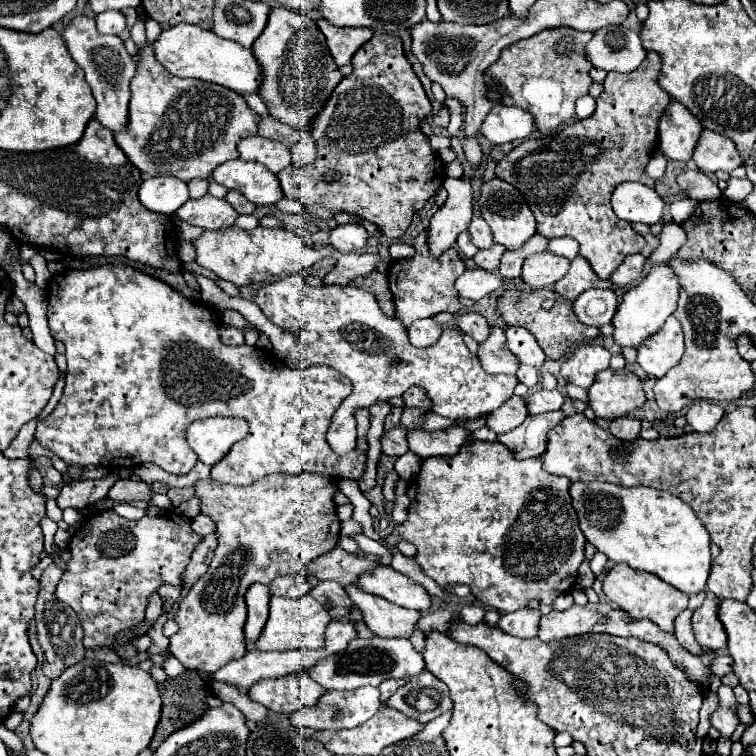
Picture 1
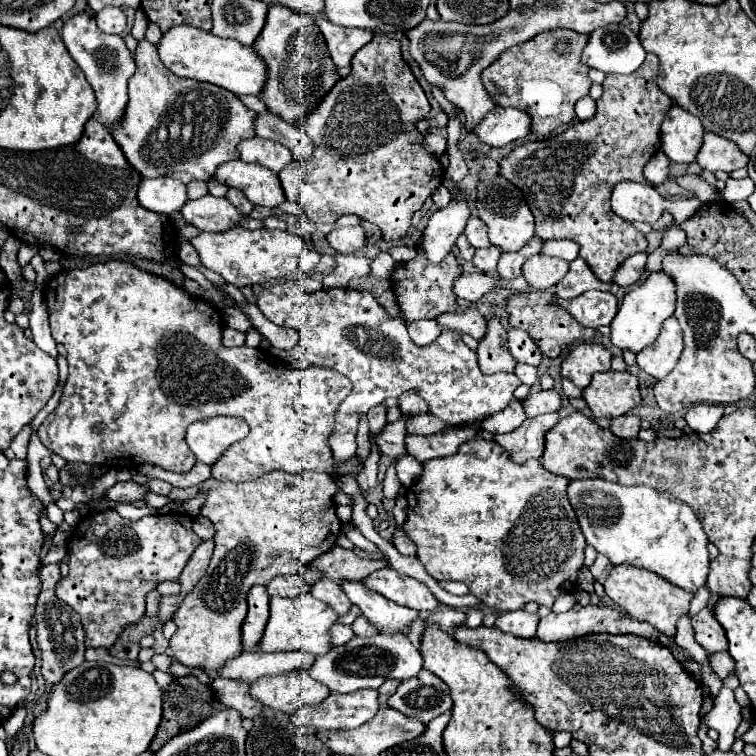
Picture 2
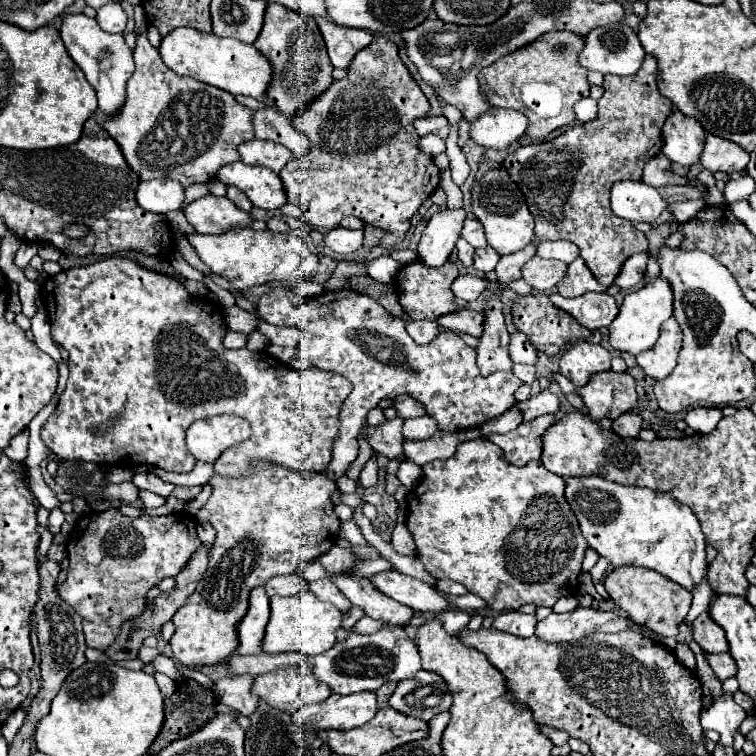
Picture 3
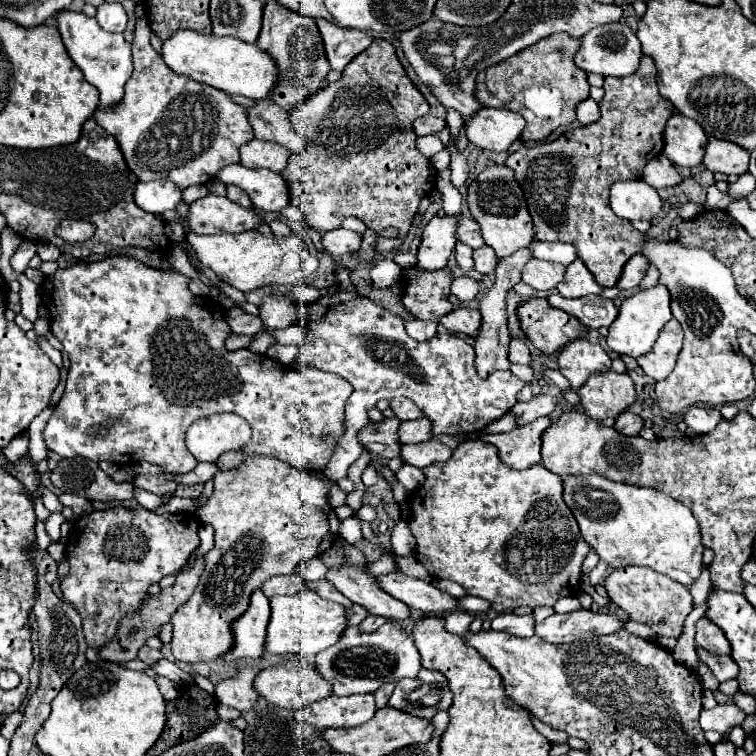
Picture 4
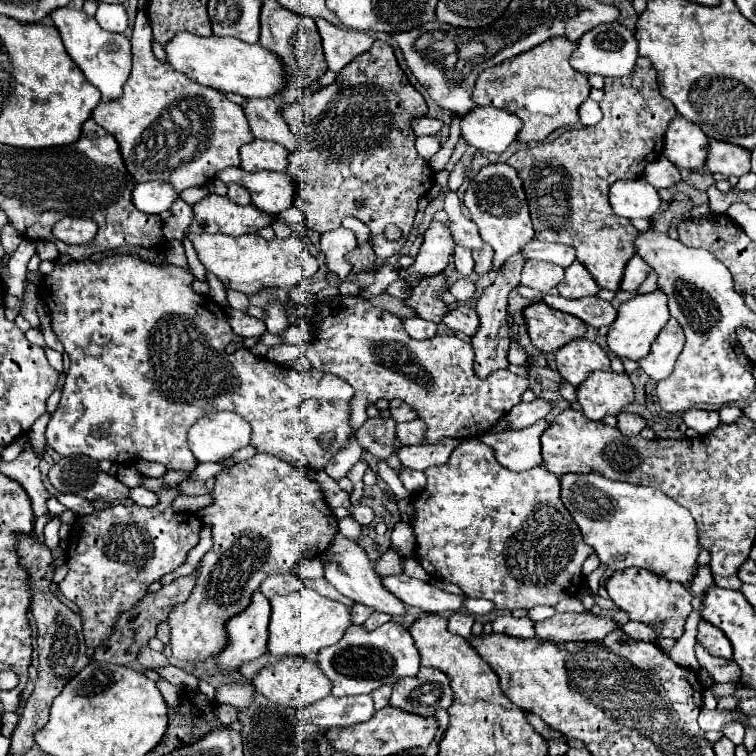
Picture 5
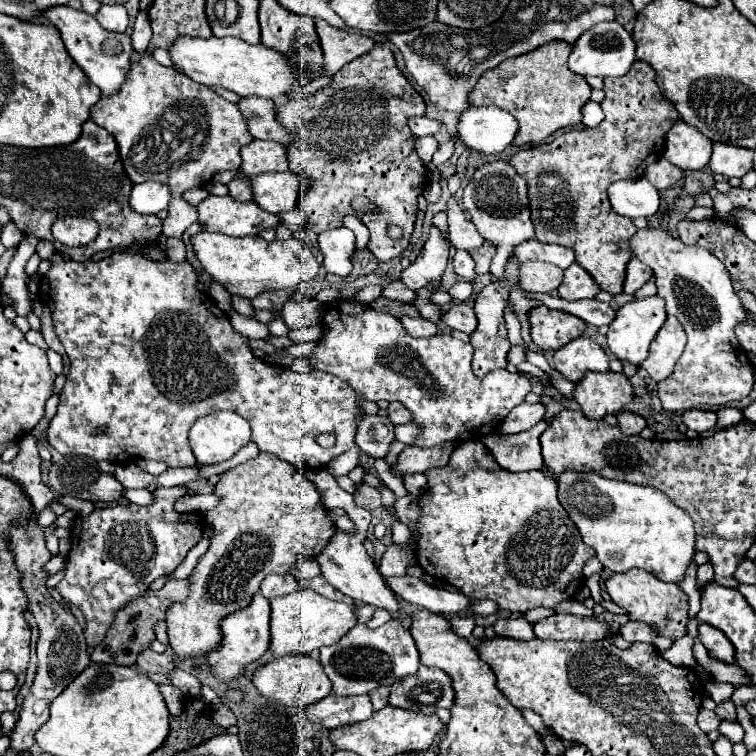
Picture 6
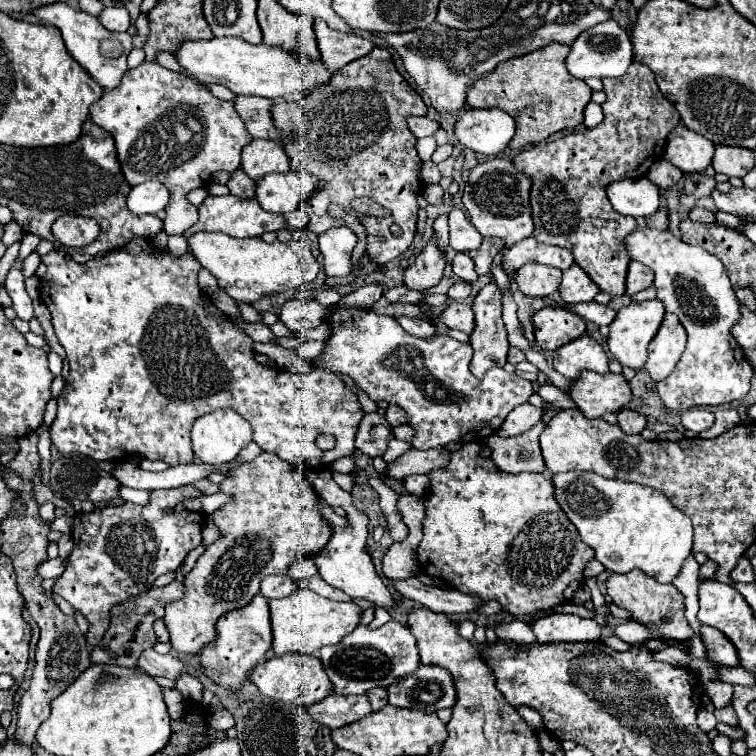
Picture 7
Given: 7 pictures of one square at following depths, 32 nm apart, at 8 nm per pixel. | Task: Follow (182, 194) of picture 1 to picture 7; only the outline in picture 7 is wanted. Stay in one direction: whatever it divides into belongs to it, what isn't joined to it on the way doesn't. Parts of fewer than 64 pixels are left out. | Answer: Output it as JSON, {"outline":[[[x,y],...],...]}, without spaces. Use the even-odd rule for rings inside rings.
{"outline":[[[144,182],[128,194],[128,208],[134,214],[156,214],[168,204],[168,188],[160,182]]]}

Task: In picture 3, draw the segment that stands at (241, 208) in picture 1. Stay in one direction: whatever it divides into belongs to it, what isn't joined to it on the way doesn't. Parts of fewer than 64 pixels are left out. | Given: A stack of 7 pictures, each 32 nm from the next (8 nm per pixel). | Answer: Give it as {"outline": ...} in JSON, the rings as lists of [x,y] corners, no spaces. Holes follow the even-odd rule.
{"outline":[[[228,186],[228,194],[226,194],[226,198],[228,198],[228,200],[232,200],[238,208],[242,208],[242,210],[246,210],[246,212],[250,212],[250,210],[252,210],[252,202],[250,202],[250,200],[248,200],[248,196],[244,196],[244,192],[240,192],[238,188]]]}

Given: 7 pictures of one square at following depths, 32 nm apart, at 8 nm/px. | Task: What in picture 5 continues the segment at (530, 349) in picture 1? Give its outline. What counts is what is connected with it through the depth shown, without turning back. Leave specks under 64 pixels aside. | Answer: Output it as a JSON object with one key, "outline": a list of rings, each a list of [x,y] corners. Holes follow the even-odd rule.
{"outline":[[[512,342],[510,344],[508,360],[510,360],[510,364],[524,364],[524,362],[528,362],[528,352],[524,350],[524,346],[520,342]]]}

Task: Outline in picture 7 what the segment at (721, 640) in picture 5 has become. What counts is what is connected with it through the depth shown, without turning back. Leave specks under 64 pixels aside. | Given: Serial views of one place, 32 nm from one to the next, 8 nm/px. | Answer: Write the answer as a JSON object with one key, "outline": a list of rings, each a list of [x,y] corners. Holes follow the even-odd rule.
{"outline":[[[702,626],[702,642],[706,646],[706,654],[712,660],[712,664],[722,666],[722,668],[740,666],[740,658],[736,656],[734,644],[716,628]]]}

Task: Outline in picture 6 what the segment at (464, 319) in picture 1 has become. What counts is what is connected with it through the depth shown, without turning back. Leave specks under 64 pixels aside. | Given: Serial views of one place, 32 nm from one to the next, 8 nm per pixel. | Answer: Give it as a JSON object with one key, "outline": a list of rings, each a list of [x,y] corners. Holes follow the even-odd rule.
{"outline":[[[454,302],[444,314],[442,322],[446,322],[452,330],[460,330],[466,334],[472,334],[476,330],[476,314],[470,304],[466,302]]]}

